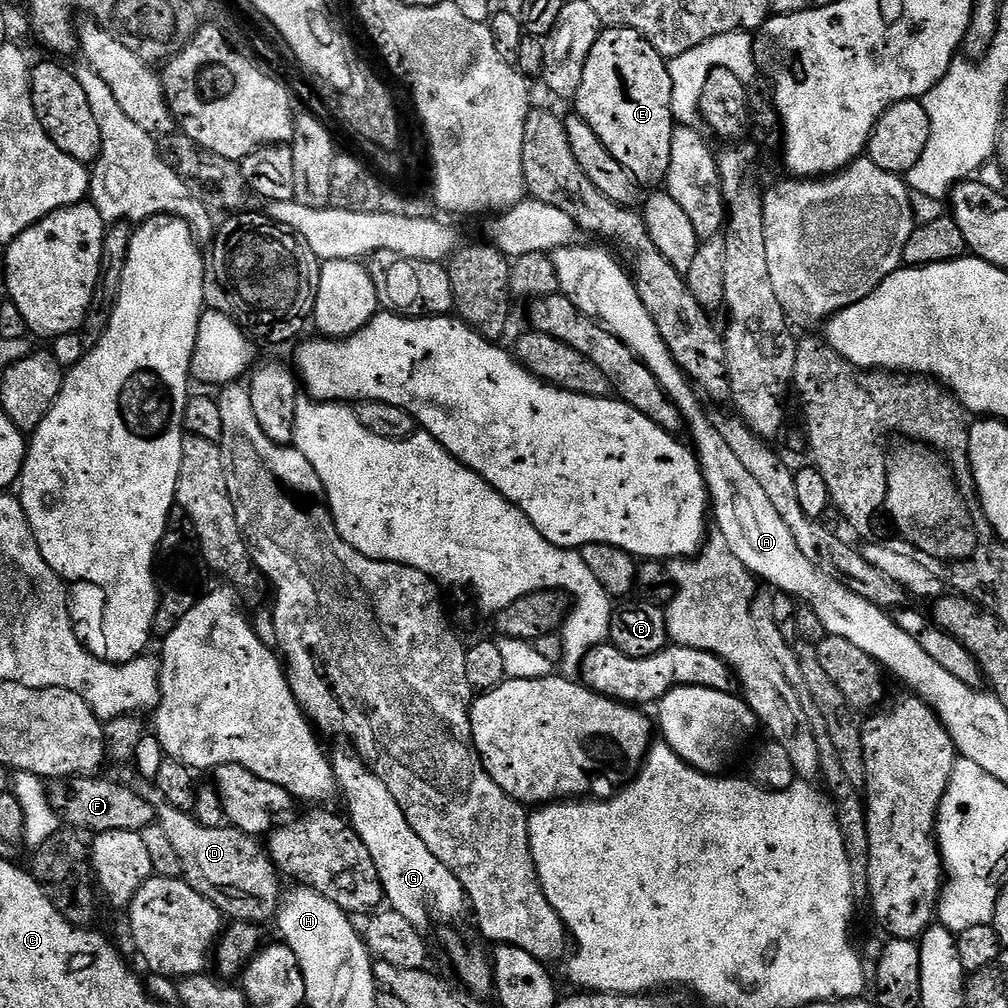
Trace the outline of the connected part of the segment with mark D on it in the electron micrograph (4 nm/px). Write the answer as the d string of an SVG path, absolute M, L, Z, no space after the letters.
M152 790L147 793L151 804L156 805L156 819L166 830L178 858L182 858L183 879L198 890L198 894L205 896L210 903L225 917L236 922L261 922L277 915L282 903L282 891L280 892L281 873L276 871L276 865L272 857L262 847L261 841L254 836L247 836L242 830L231 826L225 826L218 830L210 830L210 826L202 826L191 812L179 812L169 804L161 802L159 792Z

